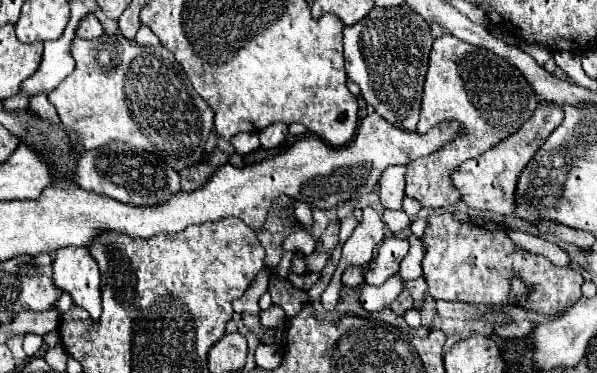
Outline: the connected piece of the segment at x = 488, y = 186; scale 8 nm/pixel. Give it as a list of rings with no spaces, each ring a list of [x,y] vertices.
[[[542,101],[542,103],[538,103],[532,119],[528,119],[528,123],[524,123],[524,127],[520,127],[520,131],[516,131],[516,135],[510,135],[508,139],[504,139],[504,143],[498,143],[496,147],[492,147],[478,159],[464,161],[452,173],[452,181],[460,189],[462,201],[476,211],[492,211],[496,215],[510,215],[516,207],[514,195],[516,195],[516,183],[518,183],[522,169],[536,155],[542,141],[546,141],[546,137],[560,125],[562,119],[564,119],[564,113],[562,113],[560,105]]]

